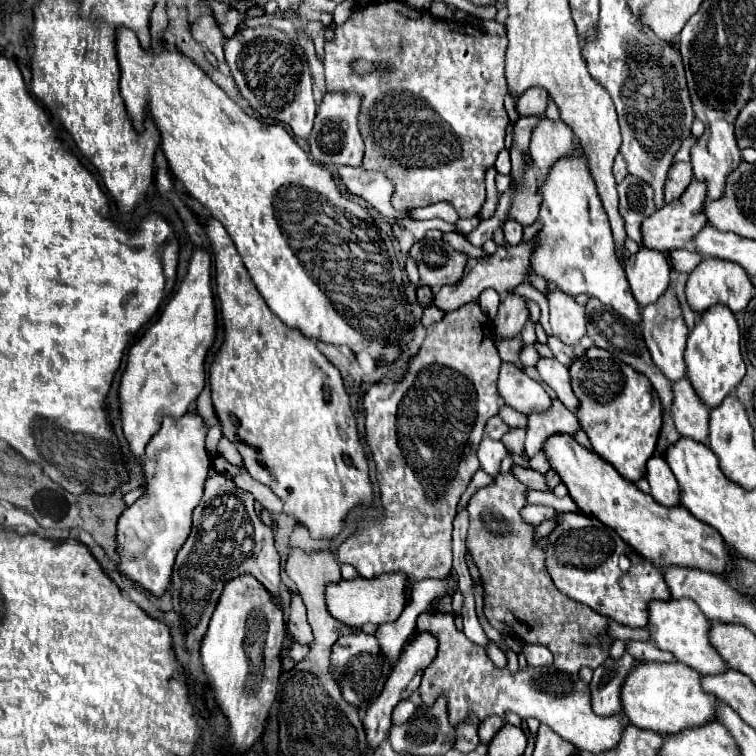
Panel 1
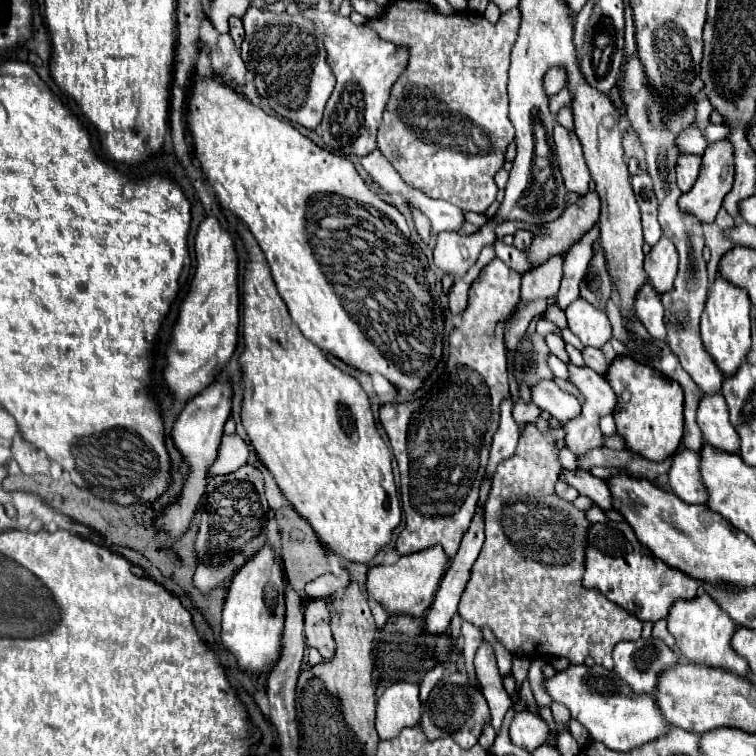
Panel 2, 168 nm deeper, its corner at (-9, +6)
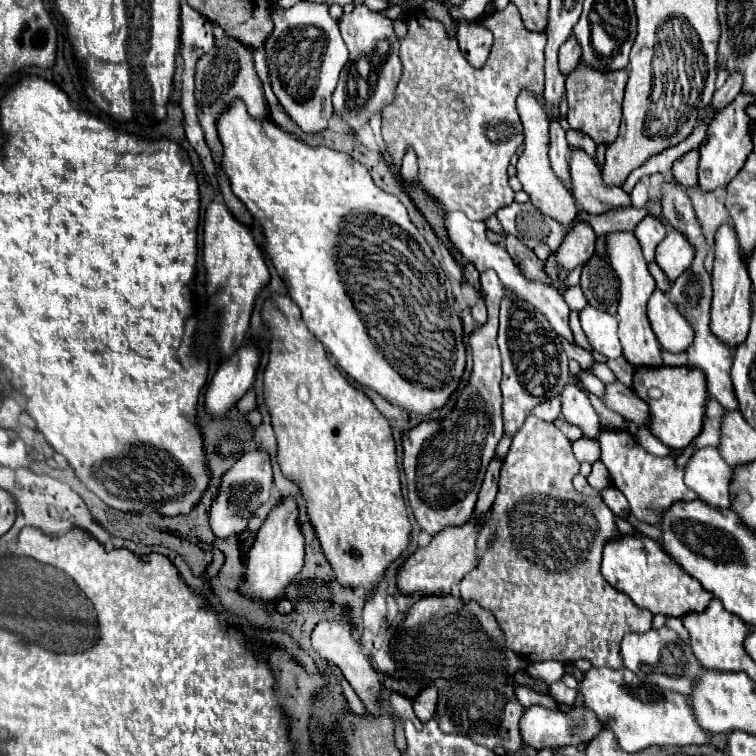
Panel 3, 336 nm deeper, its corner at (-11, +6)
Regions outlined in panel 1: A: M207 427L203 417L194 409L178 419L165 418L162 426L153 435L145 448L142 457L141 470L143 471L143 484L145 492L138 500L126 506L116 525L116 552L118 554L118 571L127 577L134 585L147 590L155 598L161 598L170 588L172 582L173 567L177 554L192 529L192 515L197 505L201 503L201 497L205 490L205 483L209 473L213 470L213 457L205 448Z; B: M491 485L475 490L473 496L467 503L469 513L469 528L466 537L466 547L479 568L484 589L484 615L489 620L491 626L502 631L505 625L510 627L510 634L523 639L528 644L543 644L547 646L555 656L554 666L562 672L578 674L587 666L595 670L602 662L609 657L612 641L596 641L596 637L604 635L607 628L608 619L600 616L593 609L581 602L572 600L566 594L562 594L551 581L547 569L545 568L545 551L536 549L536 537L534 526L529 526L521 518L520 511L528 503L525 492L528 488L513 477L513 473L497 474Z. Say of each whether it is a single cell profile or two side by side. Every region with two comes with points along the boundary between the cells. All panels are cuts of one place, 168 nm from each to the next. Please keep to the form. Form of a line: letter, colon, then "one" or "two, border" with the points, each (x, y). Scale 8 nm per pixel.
A: one
B: one

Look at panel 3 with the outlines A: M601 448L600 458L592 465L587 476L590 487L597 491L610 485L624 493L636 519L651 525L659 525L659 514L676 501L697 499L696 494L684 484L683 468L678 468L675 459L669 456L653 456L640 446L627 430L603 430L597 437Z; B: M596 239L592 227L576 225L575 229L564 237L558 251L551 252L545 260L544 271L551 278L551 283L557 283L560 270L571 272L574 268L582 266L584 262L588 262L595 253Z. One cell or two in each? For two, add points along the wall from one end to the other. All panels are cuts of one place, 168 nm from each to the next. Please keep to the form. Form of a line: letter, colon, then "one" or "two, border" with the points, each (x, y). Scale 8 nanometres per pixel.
A: two, border (600, 459), (607, 472), (611, 484)
B: one

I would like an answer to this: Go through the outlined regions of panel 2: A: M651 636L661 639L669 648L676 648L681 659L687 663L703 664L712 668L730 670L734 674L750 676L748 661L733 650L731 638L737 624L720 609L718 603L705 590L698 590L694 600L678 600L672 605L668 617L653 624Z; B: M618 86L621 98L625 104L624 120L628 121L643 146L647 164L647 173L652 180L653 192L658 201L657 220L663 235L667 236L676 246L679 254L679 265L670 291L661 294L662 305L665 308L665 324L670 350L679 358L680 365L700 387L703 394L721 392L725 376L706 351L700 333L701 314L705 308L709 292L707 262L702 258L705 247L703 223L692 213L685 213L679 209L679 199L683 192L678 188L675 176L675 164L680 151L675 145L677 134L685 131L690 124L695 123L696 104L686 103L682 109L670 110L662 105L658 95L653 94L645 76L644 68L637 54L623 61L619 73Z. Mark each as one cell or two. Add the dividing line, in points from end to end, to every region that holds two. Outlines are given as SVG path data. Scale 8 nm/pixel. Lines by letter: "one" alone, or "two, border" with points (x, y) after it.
A: two, border (666, 619), (666, 627), (674, 639), (675, 647)
B: one

